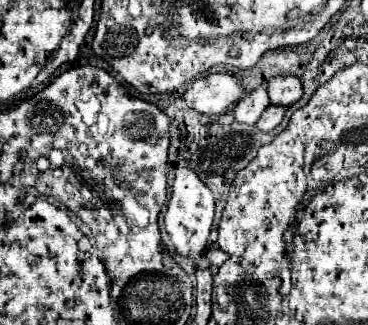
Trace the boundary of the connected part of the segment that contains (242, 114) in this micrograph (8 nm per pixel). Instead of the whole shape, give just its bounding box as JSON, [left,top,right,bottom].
[233,84,269,124]

